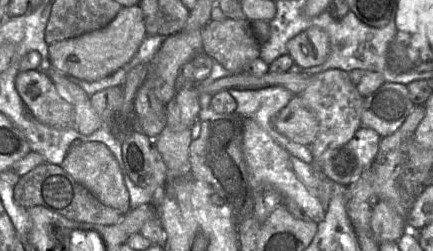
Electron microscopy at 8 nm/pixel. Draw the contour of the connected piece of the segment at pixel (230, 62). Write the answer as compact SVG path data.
M247 18L210 21L202 28L202 50L232 74L244 71L245 65L259 57L261 44Z

